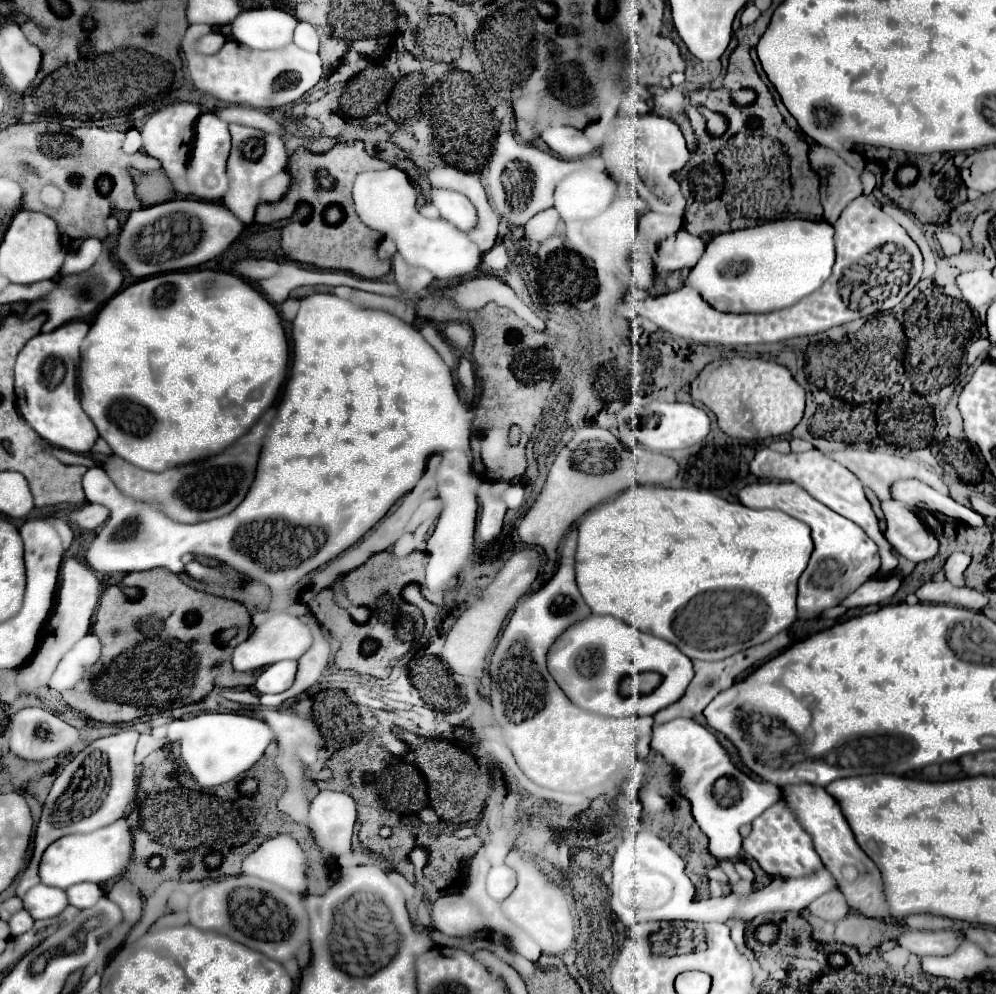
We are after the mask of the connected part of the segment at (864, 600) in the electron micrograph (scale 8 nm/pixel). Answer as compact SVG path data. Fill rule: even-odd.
M896 575L884 577L884 579L872 579L870 583L864 583L858 591L848 595L844 601L840 601L842 607L866 607L866 605L878 605L886 603L900 587L900 579Z

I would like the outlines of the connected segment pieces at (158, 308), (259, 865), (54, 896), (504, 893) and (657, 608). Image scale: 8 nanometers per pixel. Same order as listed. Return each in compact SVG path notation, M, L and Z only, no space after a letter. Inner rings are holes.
M170 271L164 275L156 275L144 281L138 281L124 291L116 293L96 315L84 343L82 365L80 365L80 391L82 391L82 409L96 425L100 437L112 447L112 453L126 459L128 463L146 469L146 471L166 471L176 465L200 461L212 455L218 455L228 445L232 445L238 437L250 431L250 427L258 421L258 417L272 407L280 385L286 375L288 365L288 343L286 337L280 335L280 327L268 327L268 301L244 279L224 273L224 271Z
M276 835L264 841L242 863L244 875L260 877L286 891L308 895L302 869L306 871L306 855L290 835Z
M38 883L24 895L22 903L24 903L24 909L28 909L28 913L34 919L50 919L64 911L64 907L68 905L68 899L62 889Z
M496 865L490 869L486 879L486 891L494 901L504 901L516 887L516 873L506 865Z
M634 485L580 519L576 583L592 613L612 615L644 633L658 635L674 643L690 659L718 661L768 641L796 621L796 583L808 565L810 553L812 539L808 525L776 509L748 509L740 503L728 503L712 493L692 489ZM756 603L768 613L764 615L760 635L752 635L740 647L724 647L728 629Z

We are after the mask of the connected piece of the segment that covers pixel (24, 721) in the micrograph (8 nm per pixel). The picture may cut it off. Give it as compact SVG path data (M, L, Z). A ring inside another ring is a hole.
M40 707L20 709L12 717L12 723L10 723L10 751L28 761L44 761L44 759L56 757L78 741L80 741L78 729L74 729L72 725L64 723L62 719L58 719L56 715L52 715Z

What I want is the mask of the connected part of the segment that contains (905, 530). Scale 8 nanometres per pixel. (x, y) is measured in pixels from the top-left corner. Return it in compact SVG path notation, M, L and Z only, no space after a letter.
M892 499L882 501L880 505L886 519L884 537L898 555L920 563L932 559L938 553L936 537L926 531L922 519L914 511L910 511L904 503Z

